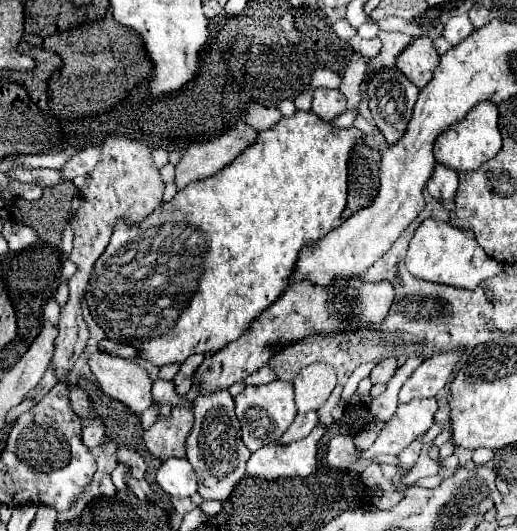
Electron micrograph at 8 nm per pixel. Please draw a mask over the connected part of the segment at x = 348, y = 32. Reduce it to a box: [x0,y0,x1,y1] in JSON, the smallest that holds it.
[332,19,356,41]

